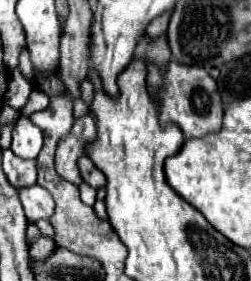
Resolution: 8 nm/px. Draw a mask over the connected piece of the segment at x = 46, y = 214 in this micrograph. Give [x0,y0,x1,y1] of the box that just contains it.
[16,184,54,222]

